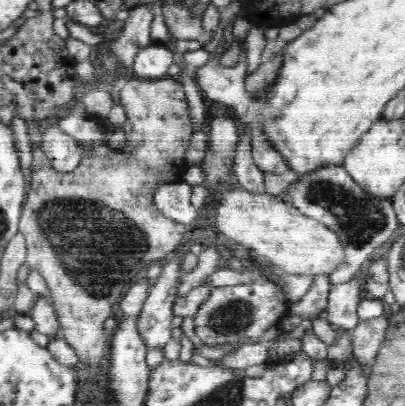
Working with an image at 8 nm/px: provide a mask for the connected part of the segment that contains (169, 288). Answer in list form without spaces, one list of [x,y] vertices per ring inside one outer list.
[[[194,236],[190,240],[184,240],[164,261],[162,274],[154,282],[151,287],[148,299],[143,305],[141,320],[138,321],[138,330],[141,336],[146,340],[148,347],[162,347],[168,343],[168,340],[173,338],[172,320],[175,316],[173,312],[174,304],[179,298],[180,288],[183,279],[187,273],[183,270],[184,258],[193,251],[192,246],[195,246]]]

